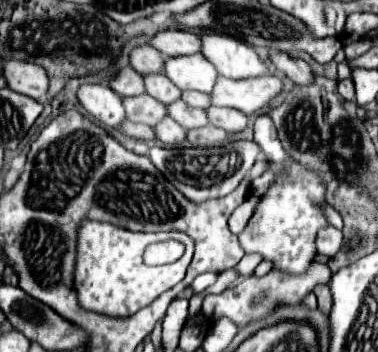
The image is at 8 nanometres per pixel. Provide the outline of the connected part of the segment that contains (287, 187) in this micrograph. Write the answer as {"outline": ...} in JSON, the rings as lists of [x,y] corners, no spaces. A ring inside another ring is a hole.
{"outline":[[[260,114],[254,122],[254,142],[260,144],[262,156],[274,166],[286,170],[286,176],[280,176],[276,184],[262,196],[252,220],[248,222],[246,230],[238,236],[240,246],[252,254],[258,252],[264,256],[264,260],[272,260],[274,268],[290,272],[290,274],[302,274],[308,270],[310,262],[316,256],[316,232],[324,226],[328,226],[326,218],[322,216],[318,204],[324,204],[324,192],[318,174],[312,174],[310,170],[304,170],[294,158],[290,158],[284,148],[280,146],[276,128],[272,126],[272,118],[268,114]]]}

